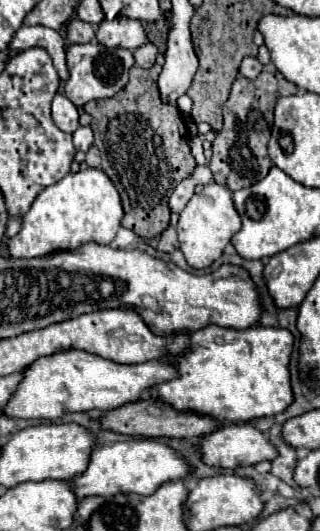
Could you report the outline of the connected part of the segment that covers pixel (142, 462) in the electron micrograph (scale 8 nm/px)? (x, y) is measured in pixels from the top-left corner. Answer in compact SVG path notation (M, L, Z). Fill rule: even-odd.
M127 440L93 448L89 468L71 480L75 496L115 496L115 494L153 494L161 484L187 476L189 468L177 452L159 440Z

